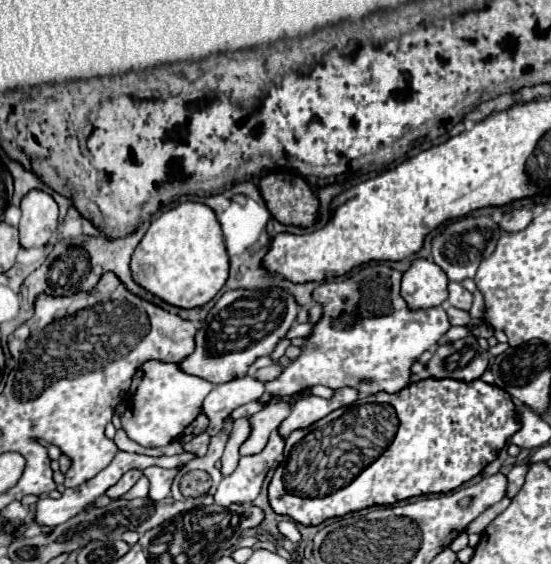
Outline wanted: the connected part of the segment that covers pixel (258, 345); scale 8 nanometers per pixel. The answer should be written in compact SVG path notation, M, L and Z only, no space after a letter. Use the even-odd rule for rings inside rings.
M280 287L268 289L234 289L226 291L210 309L204 327L196 333L196 351L180 361L180 367L212 383L228 383L240 375L246 375L248 367L262 355L270 355L278 341L282 341L288 329L296 323L300 305L292 293Z

